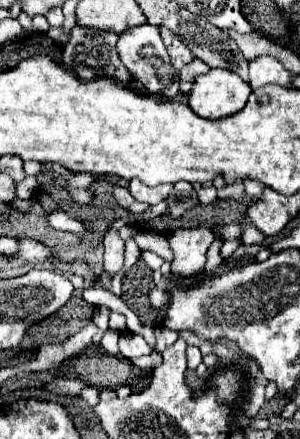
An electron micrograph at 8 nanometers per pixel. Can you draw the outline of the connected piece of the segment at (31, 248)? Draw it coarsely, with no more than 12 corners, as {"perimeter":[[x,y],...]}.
{"perimeter":[[20,240],[16,256],[26,266],[54,258],[54,252],[40,242]]}

